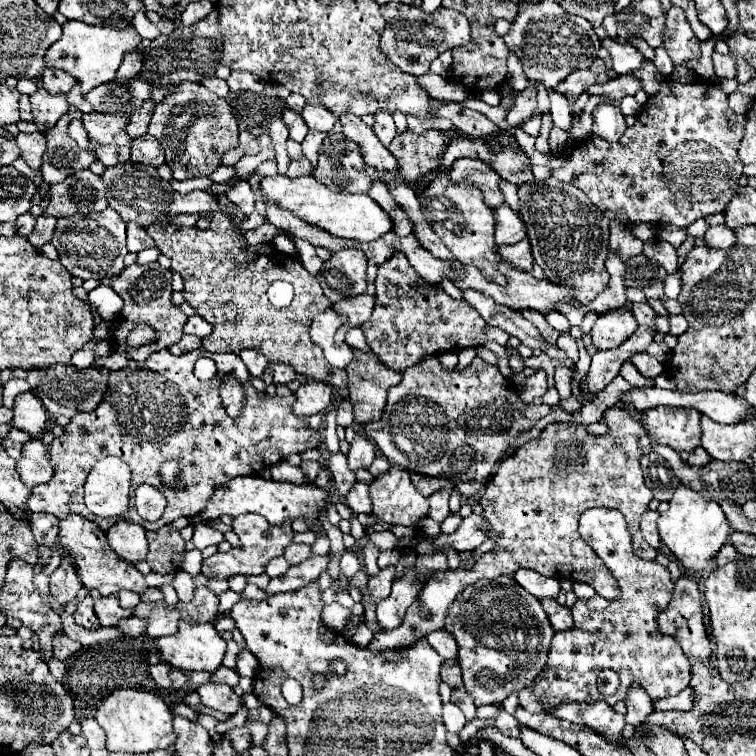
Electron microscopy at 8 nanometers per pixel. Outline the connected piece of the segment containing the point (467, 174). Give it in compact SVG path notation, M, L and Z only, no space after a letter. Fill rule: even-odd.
M459 158L453 162L451 172L449 172L453 182L469 180L469 184L477 184L483 192L483 200L489 208L499 208L503 200L503 192L499 190L499 174L489 168L489 164L481 160L471 160L471 158Z

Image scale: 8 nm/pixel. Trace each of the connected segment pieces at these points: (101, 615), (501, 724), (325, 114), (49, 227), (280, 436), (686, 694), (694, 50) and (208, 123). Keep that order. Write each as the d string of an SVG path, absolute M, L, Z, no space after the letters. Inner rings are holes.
M107 596L95 600L95 614L101 620L101 626L117 626L119 620L133 616L133 608L121 608L117 596Z
M499 712L499 716L495 718L493 726L505 734L505 736L511 736L511 738L519 738L519 722L509 714L509 712Z
M305 104L303 112L301 112L307 128L311 132L331 132L333 124L335 124L335 116L321 104Z
M45 214L39 216L37 224L35 224L35 230L27 236L29 242L33 246L37 246L37 248L41 248L43 244L47 244L51 240L51 236L53 236L55 224L57 224L57 218L51 218L51 216L45 216Z
M161 350L161 352L151 354L145 362L131 360L127 368L117 370L117 372L109 372L109 390L107 390L103 402L99 404L99 408L95 412L89 412L89 414L85 414L85 412L75 414L71 418L71 424L65 426L65 434L61 438L53 440L51 452L53 452L53 458L57 462L57 472L47 484L35 486L27 506L31 512L45 512L45 514L53 514L57 518L65 518L69 514L79 514L87 520L97 522L103 532L109 530L109 526L113 526L117 522L117 518L97 518L95 514L91 514L83 502L83 484L85 484L87 474L91 472L91 468L95 466L95 462L99 458L119 456L131 468L131 494L129 494L131 504L129 504L129 512L123 516L125 520L137 522L145 530L157 530L157 528L177 520L179 516L189 518L189 516L203 510L205 502L209 500L209 496L213 494L213 490L219 484L227 484L229 480L233 480L237 476L257 474L263 468L273 466L273 464L289 458L291 454L301 454L305 450L321 446L321 434L311 432L307 428L307 424L309 424L307 418L299 418L291 412L291 402L293 402L293 394L291 396L267 396L263 392L257 392L251 386L249 372L237 354L211 354L207 350L193 350L193 352L181 354L181 356L173 356L169 350ZM201 356L207 356L217 364L217 374L211 380L199 380L193 374L193 366L195 366L197 358L201 358ZM225 374L237 376L237 380L241 382L241 386L245 390L245 404L243 404L241 416L237 420L229 418L223 404L221 404L219 388L221 388ZM165 460L177 460L181 464L179 476L181 476L181 482L185 484L185 490L177 490L177 488L161 484L159 466ZM141 484L149 484L149 486L159 488L167 498L165 514L157 522L143 522L143 518L135 510L135 504L133 504L135 488Z
M685 688L677 696L669 696L665 700L655 702L655 710L691 710L695 706L695 692L691 688Z
M671 6L667 14L663 48L667 50L675 66L683 66L687 60L699 58L699 40L691 32L681 8Z
M183 82L173 94L161 100L151 114L149 134L159 140L167 154L167 164L175 180L187 180L199 174L211 174L221 164L227 150L239 144L239 126L225 98L219 98L203 84ZM213 124L227 124L225 128L213 128Z

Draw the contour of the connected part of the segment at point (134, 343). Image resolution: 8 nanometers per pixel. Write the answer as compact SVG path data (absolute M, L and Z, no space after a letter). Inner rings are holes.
M141 324L133 332L129 332L129 336L125 340L125 346L127 348L139 348L139 346L145 346L149 342L157 342L157 334L155 334L153 328Z

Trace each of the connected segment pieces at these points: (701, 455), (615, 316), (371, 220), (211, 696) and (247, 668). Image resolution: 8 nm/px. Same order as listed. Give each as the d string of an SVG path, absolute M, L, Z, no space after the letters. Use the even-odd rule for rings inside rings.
M699 446L699 448L695 448L695 450L689 454L687 464L689 464L689 466L699 466L699 468L701 468L701 466L707 466L711 460L713 460L713 458L705 452L705 448Z
M619 308L613 310L609 314L601 314L599 320L595 322L591 336L593 336L593 344L599 350L609 350L609 348L617 348L621 346L635 330L639 328L639 324L633 320L633 314L629 312L629 308Z
M271 176L261 178L259 182L261 192L265 198L275 202L277 206L291 210L297 218L305 220L307 224L319 226L325 232L333 232L339 238L353 238L353 240L377 240L383 234L391 232L391 218L387 216L377 202L373 202L367 194L345 194L345 192L331 192L325 184L317 182L313 176L299 176L295 180L287 176Z
M207 682L207 684L197 688L197 694L201 696L203 706L219 710L219 712L223 712L227 716L233 716L237 712L237 708L241 706L241 698L227 684Z
M243 650L243 652L239 654L239 658L237 658L237 672L239 672L239 676L249 676L249 678L253 678L255 672L257 672L257 668L259 668L257 658L255 658L249 650Z

